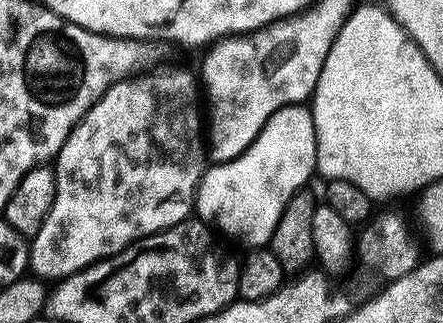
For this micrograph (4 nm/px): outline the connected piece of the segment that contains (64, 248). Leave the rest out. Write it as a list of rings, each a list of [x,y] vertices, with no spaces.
[[[125,79],[115,81],[72,128],[54,159],[60,201],[54,199],[38,235],[30,241],[30,269],[37,278],[71,277],[90,264],[122,252],[140,237],[189,220],[198,193],[198,187],[192,184],[192,169],[164,169],[164,165],[152,161],[148,133],[144,133],[144,129],[148,129],[148,117],[152,117],[152,97],[148,97],[144,89],[136,89],[136,79]]]

